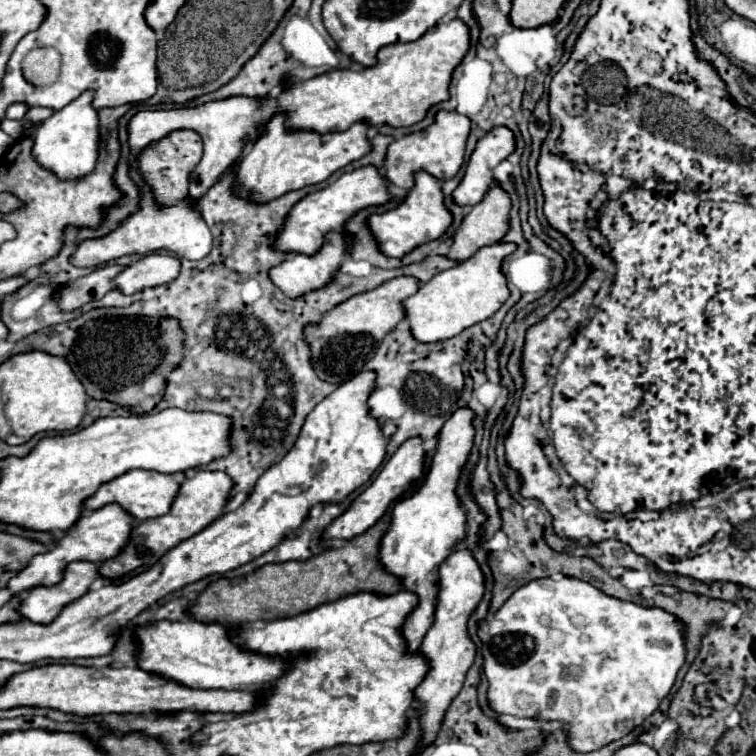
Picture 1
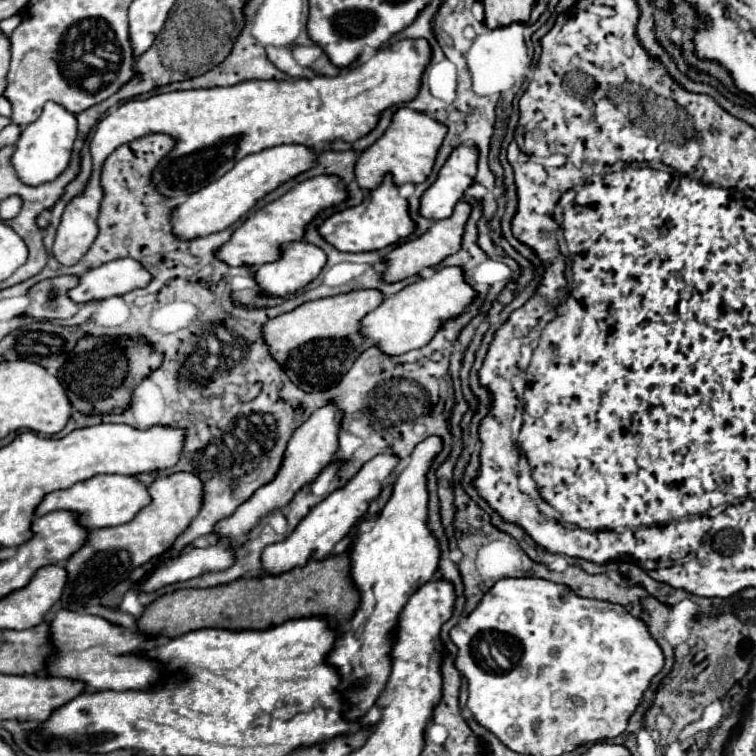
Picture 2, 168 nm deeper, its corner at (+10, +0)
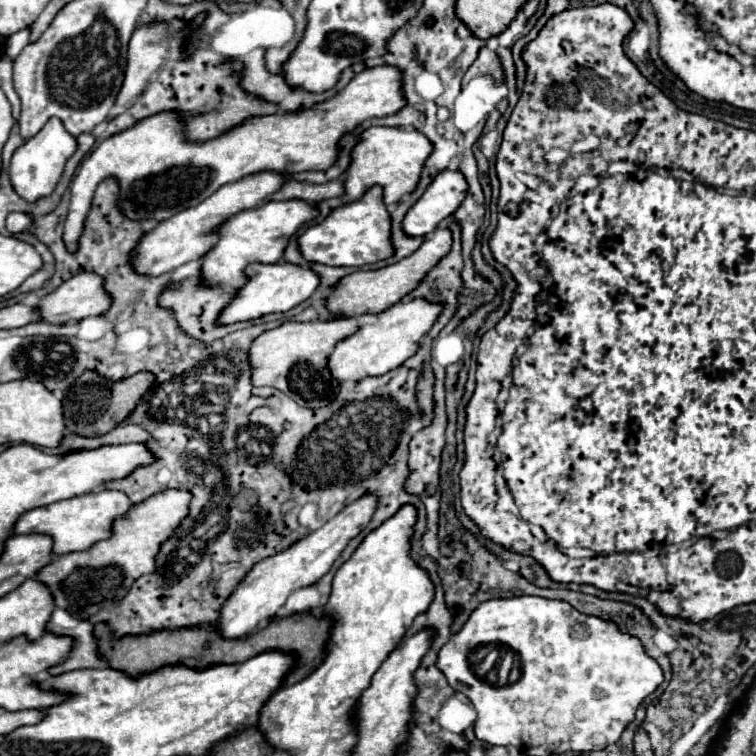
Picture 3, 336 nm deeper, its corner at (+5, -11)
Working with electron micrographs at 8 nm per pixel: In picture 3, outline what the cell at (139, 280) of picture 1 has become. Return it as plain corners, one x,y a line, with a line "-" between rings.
80,272
44,296
38,304
48,324
66,324
108,312
112,296
106,292
106,282
94,272

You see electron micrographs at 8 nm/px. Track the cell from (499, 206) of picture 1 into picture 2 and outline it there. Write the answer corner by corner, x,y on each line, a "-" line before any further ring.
459,201
453,209
453,215
447,217
447,219
441,219
441,221
435,221
427,233
423,233
421,237
417,239
411,239
411,241
405,241
403,245
395,247
385,259
383,259
383,273
381,273
381,279
385,283
397,283
397,281
403,281
407,277
413,277
413,275
419,275
425,267
435,267
437,263
441,263
445,257
457,253
461,249
461,237
463,237
463,225
469,217
469,211
471,207
465,203
465,201

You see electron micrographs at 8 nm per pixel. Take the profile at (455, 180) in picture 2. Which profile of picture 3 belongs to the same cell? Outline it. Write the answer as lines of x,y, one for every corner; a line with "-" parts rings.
460,170
440,172
424,196
404,216
404,230
408,236
424,236
438,228
438,224
454,214
468,194
468,182

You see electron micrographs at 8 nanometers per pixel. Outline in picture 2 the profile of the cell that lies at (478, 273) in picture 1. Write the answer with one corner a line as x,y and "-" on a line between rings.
443,267
431,277
419,279
387,297
375,311
361,319
359,333
365,341
375,343
385,355
401,355
427,345
441,323
459,315
475,297
477,293
465,283
459,267

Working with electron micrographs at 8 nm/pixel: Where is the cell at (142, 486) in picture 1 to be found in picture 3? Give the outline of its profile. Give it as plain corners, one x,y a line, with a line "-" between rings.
102,488
102,490
94,490
94,492
88,492
82,496
74,496
74,498
60,500
60,502
26,512
16,522
14,534
32,534
32,532
50,534
54,540
54,554
86,550
92,544
110,538
114,520
124,518
126,512
130,510
130,506
132,506
132,502
124,492

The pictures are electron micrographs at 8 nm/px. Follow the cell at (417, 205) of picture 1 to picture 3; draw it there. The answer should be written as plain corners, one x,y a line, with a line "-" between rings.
372,186
362,200
336,208
324,222
310,226
298,238
302,256
308,262
320,262
330,266
364,266
394,256
392,244
392,218
382,202
382,188

